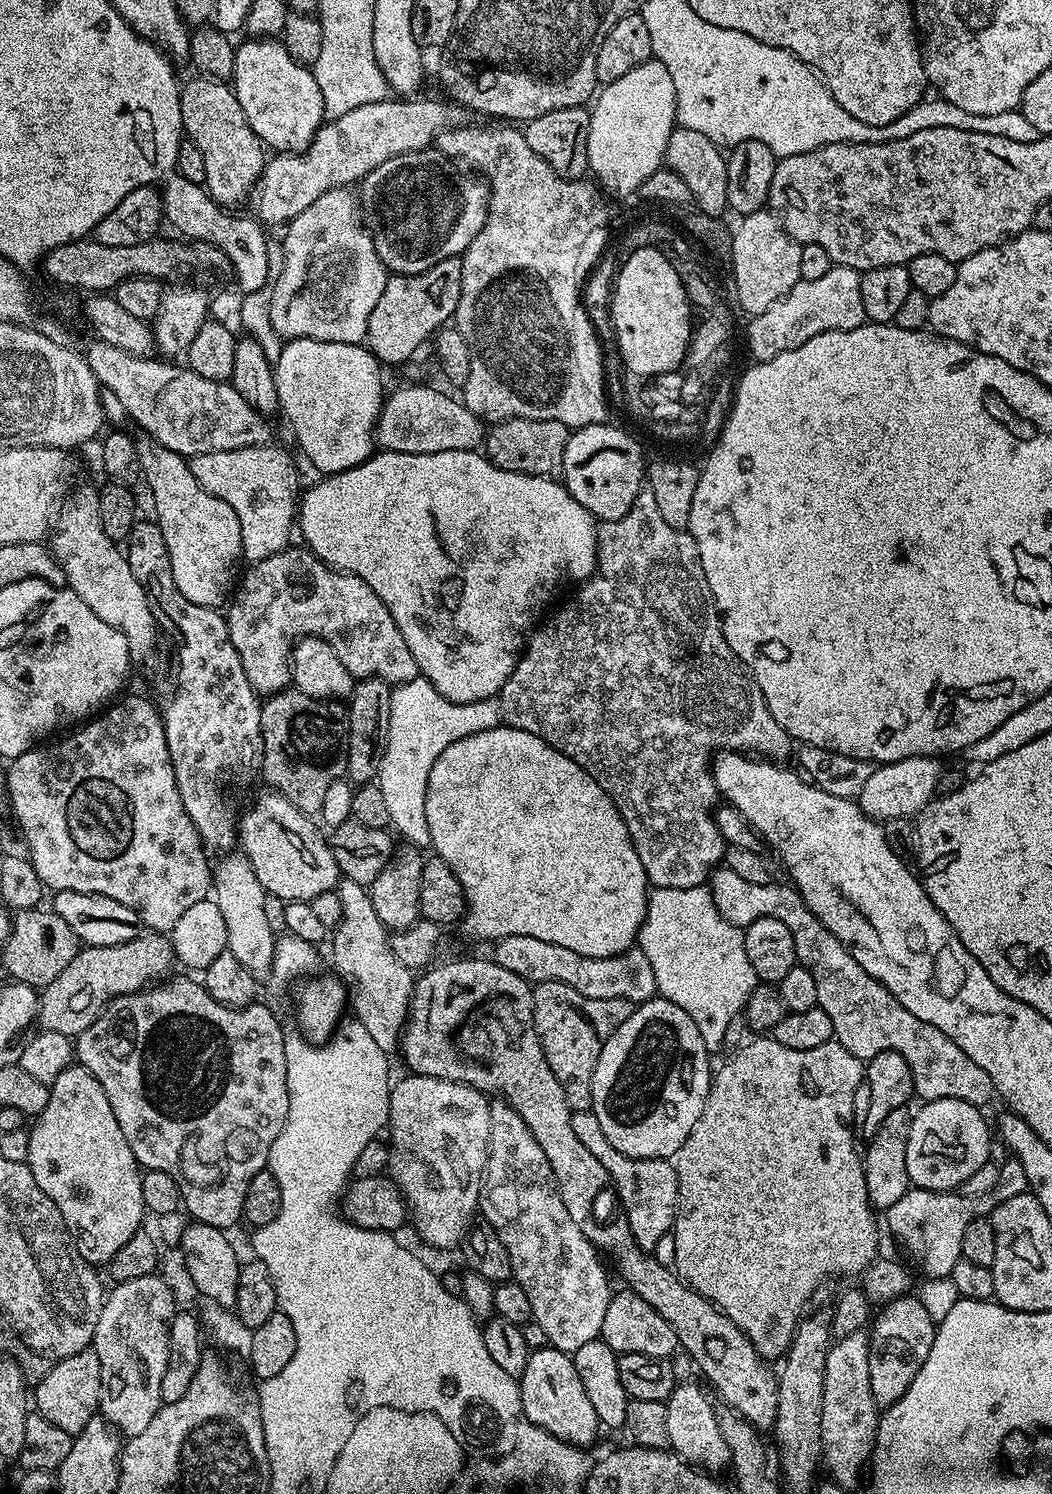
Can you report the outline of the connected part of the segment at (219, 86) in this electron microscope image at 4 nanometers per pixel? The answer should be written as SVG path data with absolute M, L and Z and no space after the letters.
M195 78L180 90L180 109L184 123L184 136L193 140L202 150L202 159L206 162L206 178L203 187L217 204L232 210L235 204L253 195L255 186L260 181L260 175L266 163L265 145L261 144L254 130L250 130L250 122L246 122L246 114L242 114L242 106L238 102L235 91L223 80Z

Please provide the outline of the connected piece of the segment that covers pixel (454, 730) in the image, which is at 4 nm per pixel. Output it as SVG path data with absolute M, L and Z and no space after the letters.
M417 678L392 688L387 735L382 740L378 783L390 809L390 825L412 842L416 850L432 843L426 826L426 786L432 763L444 747L471 732L495 728L501 723L500 705L495 699L473 700L455 704L447 700L429 680Z

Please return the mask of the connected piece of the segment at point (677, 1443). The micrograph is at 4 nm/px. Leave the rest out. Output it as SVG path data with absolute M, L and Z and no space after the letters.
M677 1383L666 1405L666 1434L669 1435L667 1447L685 1464L697 1470L708 1474L720 1474L723 1468L725 1471L732 1463L730 1446L726 1446L726 1440L722 1438L718 1412L712 1409L703 1390L696 1384Z

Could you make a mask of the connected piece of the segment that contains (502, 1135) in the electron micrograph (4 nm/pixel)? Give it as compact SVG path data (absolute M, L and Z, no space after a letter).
M507 1102L489 1103L490 1142L488 1143L488 1167L480 1185L479 1211L483 1219L502 1238L502 1246L510 1254L512 1275L515 1283L526 1290L530 1298L532 1320L546 1330L549 1345L559 1352L573 1353L578 1346L597 1339L602 1330L602 1318L606 1318L606 1306L612 1301L614 1288L608 1285L605 1261L595 1244L584 1235L584 1231L570 1218L566 1206L562 1206L560 1191L552 1176L550 1162L542 1154L542 1146L534 1138L530 1126Z

